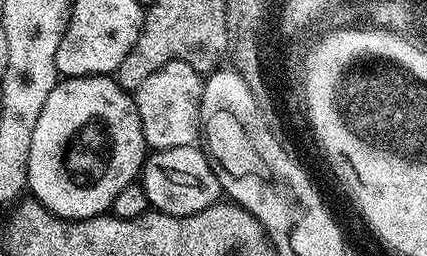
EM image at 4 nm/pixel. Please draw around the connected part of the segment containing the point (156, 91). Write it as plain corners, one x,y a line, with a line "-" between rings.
182,61
167,63
159,67
155,75
147,75
147,79
143,79
143,83
135,90
135,100
145,143
150,150
187,147
198,140
203,129
201,96
204,90
202,74

